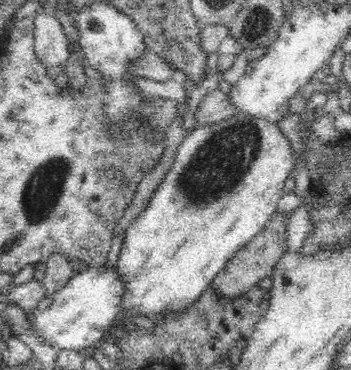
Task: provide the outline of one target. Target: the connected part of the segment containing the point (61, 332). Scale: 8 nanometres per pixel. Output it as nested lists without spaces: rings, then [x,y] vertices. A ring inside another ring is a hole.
[[[115,266],[89,267],[75,276],[72,275],[56,293],[46,294],[27,318],[31,329],[50,345],[61,349],[84,349],[89,345],[98,345],[110,336],[123,293],[123,279],[115,272]]]

